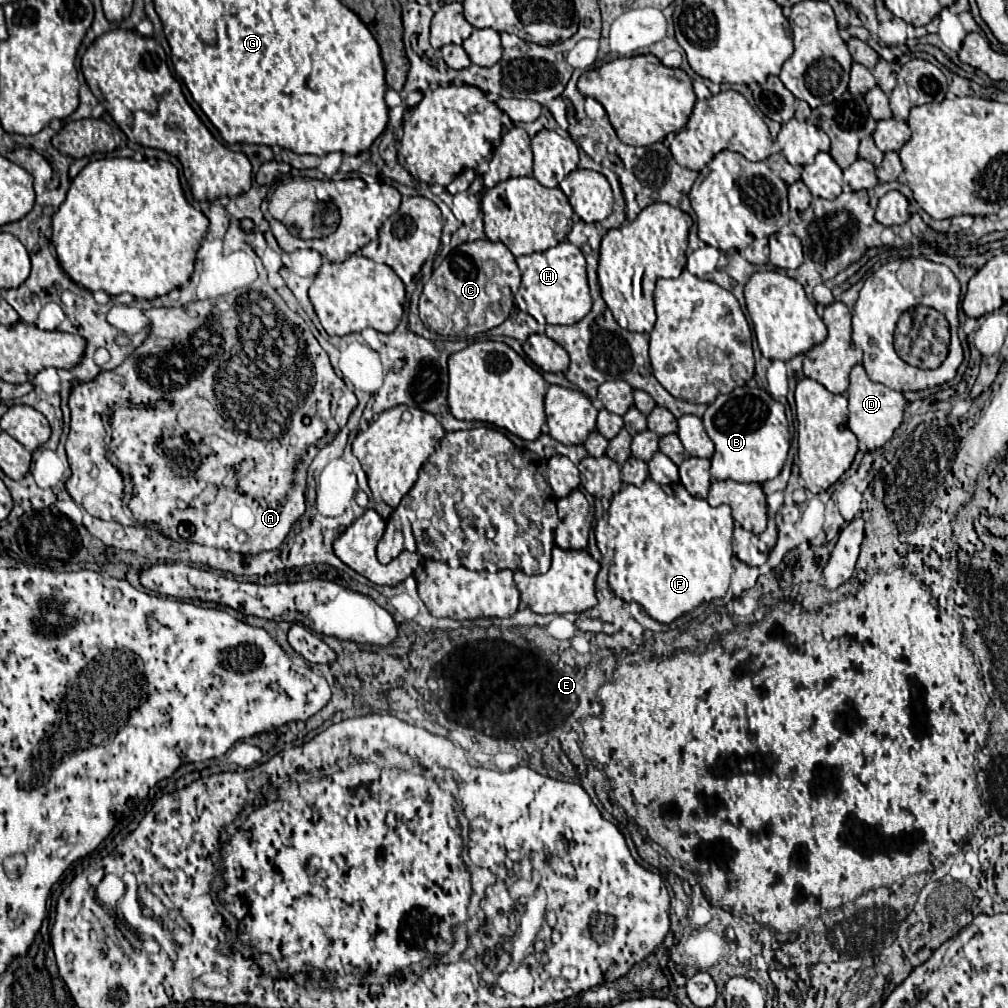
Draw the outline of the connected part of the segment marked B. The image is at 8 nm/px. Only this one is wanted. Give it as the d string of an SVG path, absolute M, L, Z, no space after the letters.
M746 385L736 387L728 395L718 395L716 401L708 405L702 421L708 437L716 445L710 469L714 479L764 483L782 471L792 434L784 415L784 405L772 399L764 389Z

